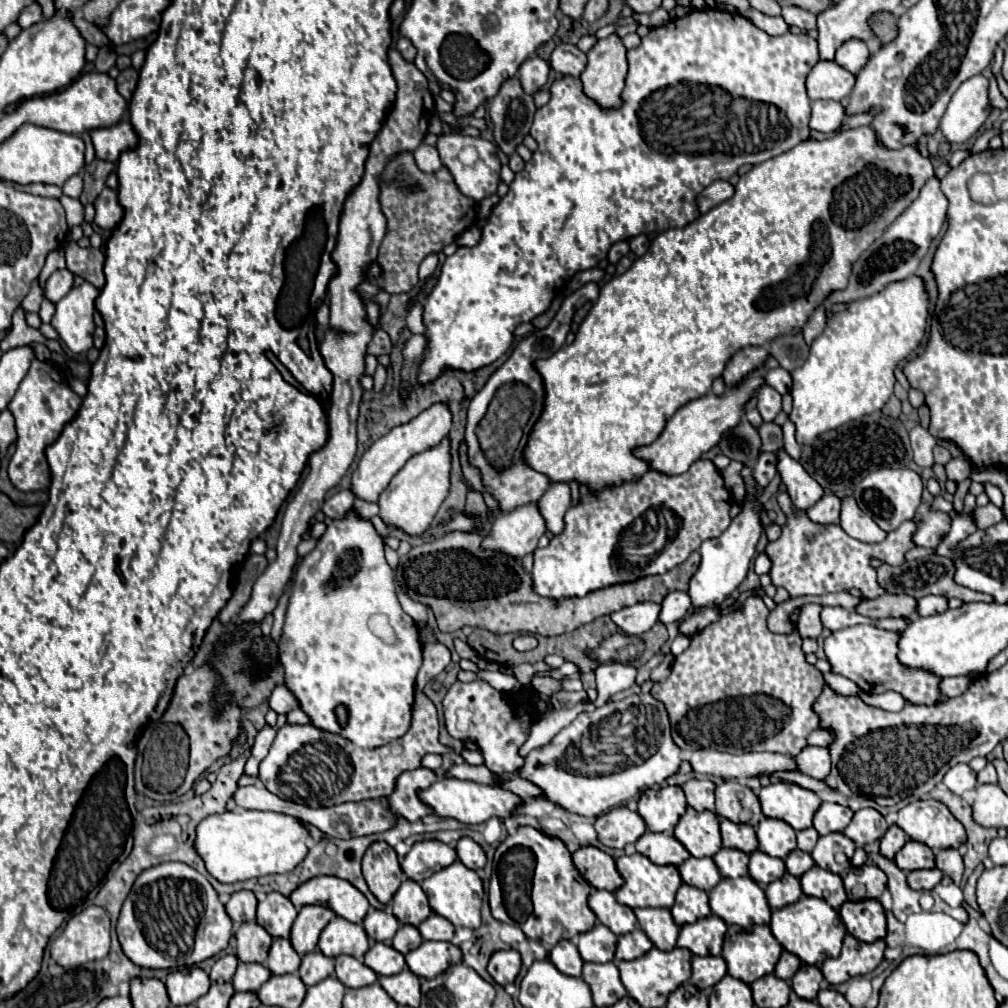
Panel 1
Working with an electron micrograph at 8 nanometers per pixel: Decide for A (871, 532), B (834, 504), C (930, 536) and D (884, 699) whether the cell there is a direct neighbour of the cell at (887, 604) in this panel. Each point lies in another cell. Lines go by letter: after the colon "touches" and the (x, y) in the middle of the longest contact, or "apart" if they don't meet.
A: apart
B: apart
C: apart
D: apart

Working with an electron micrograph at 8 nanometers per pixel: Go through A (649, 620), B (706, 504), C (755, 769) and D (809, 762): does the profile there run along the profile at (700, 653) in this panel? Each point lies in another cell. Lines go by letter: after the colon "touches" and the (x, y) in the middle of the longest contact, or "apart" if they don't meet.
A: apart
B: apart
C: touches (751, 751)
D: touches (800, 750)

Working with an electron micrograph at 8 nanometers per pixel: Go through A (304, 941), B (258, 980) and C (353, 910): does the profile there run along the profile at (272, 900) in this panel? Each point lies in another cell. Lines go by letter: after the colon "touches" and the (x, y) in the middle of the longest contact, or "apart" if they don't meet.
A: touches (292, 924)
B: apart
C: touches (292, 904)

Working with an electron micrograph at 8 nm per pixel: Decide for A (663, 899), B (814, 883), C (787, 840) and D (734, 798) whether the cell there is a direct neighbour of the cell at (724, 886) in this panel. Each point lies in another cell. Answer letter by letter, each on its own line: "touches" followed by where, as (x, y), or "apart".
A: apart
B: apart
C: apart
D: apart

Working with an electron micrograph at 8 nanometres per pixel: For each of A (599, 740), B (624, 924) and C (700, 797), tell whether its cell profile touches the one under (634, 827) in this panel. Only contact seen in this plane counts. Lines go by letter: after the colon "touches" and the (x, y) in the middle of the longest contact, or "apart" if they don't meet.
A: touches (611, 809)
B: apart
C: apart

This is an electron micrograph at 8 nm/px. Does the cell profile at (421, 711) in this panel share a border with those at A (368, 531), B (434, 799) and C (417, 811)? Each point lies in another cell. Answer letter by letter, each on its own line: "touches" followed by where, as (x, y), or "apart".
A: touches (373, 747)
B: apart
C: touches (398, 776)

